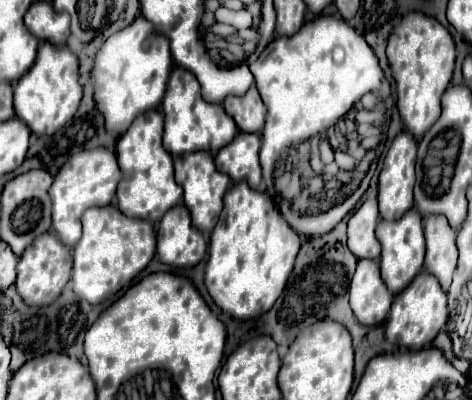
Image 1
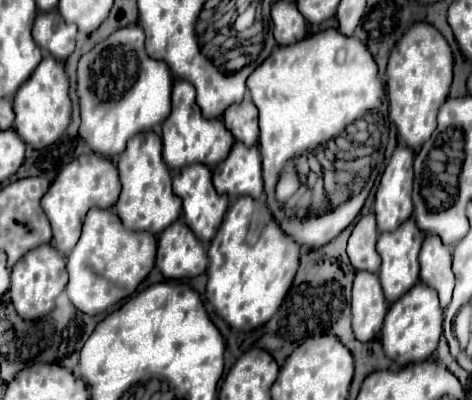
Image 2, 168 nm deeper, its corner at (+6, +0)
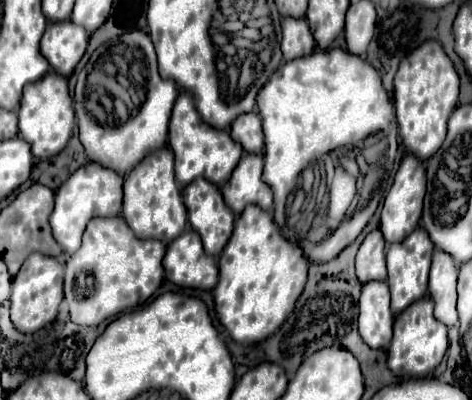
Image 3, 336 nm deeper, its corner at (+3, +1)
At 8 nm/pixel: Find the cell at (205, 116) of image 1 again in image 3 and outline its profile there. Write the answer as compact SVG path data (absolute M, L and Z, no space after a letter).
M181 92L171 114L169 124L169 148L175 154L175 178L185 186L195 178L205 178L213 184L223 184L229 180L229 174L237 166L243 150L233 142L227 130L217 130L201 120L195 108L195 98L189 92Z

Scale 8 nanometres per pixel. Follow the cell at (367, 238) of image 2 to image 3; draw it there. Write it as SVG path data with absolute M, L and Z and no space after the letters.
M371 230L361 242L355 258L357 278L365 284L369 280L385 280L385 240L379 230Z

